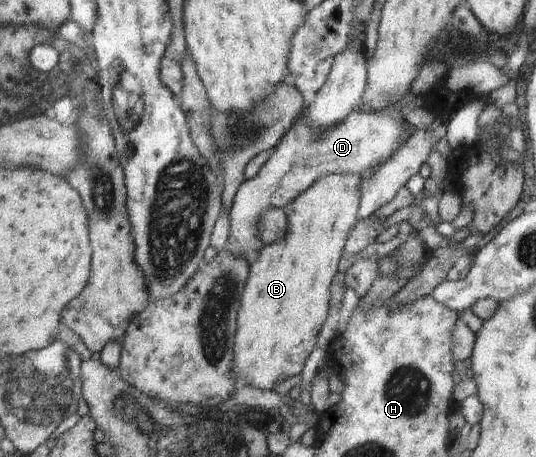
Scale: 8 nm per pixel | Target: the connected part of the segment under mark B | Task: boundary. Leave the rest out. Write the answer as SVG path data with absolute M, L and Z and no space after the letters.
M327 174L286 207L287 233L282 240L264 245L250 272L236 317L232 372L240 385L273 389L288 377L299 375L307 357L315 349L319 330L325 323L330 300L330 285L338 272L342 251L359 220L360 187L363 179L355 174Z

